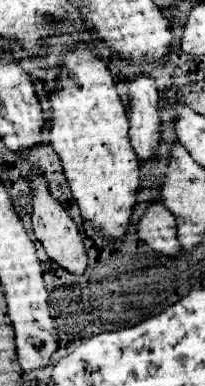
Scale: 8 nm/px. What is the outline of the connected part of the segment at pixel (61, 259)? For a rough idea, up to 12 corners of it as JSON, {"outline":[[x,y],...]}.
{"outline":[[35,172],[33,228],[63,270],[81,276],[87,252],[75,222]]}

